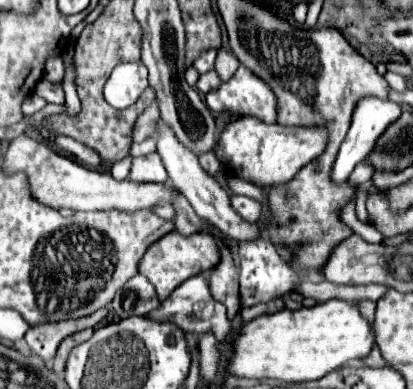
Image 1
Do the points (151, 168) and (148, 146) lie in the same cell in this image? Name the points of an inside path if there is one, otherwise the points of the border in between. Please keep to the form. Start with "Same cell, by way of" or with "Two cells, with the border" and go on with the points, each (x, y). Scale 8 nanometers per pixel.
Two cells, with the border (132, 158), (148, 156), (148, 154), (157, 152)

